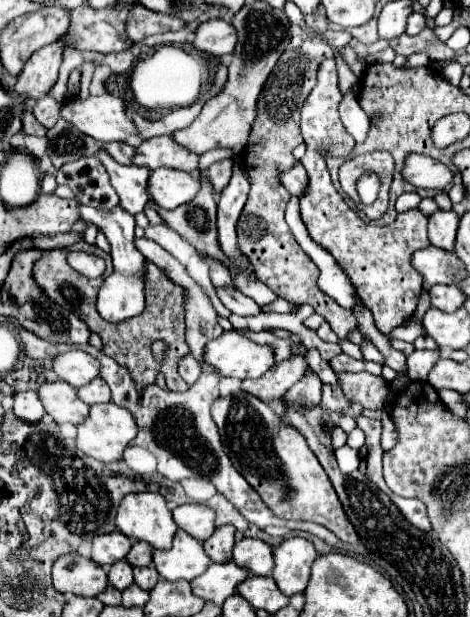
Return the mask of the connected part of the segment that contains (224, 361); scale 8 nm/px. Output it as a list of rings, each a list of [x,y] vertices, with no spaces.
[[[239,330],[223,332],[205,346],[205,364],[231,378],[259,378],[275,364],[275,350],[257,344]]]

